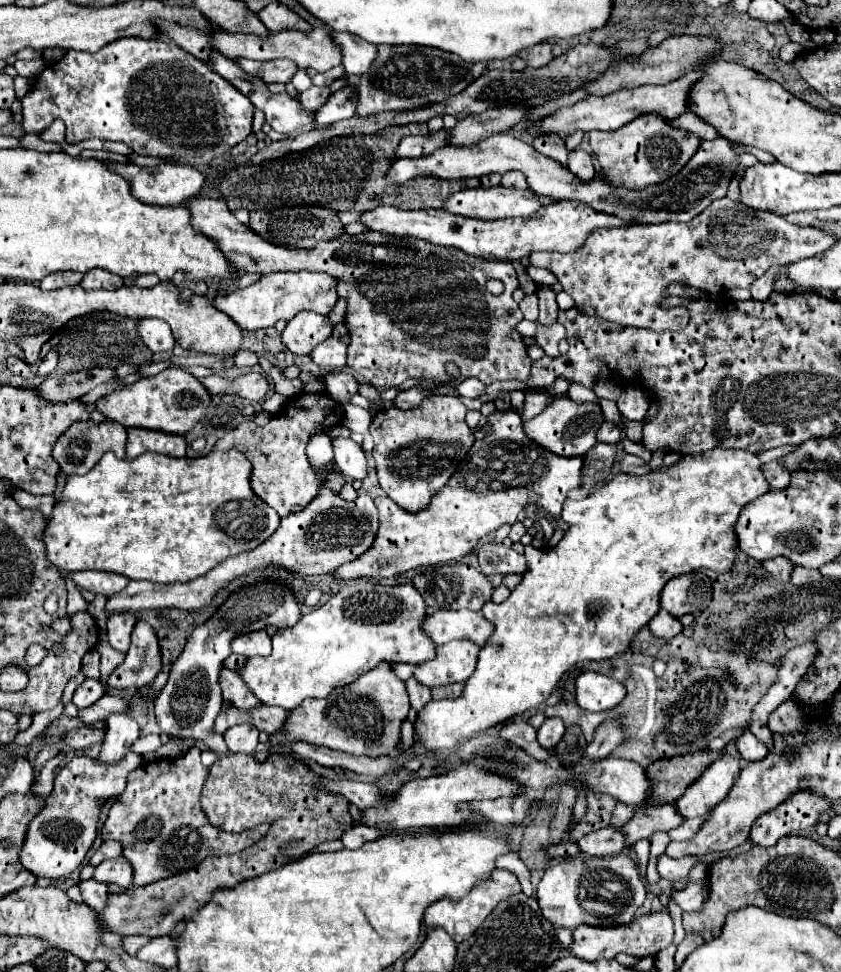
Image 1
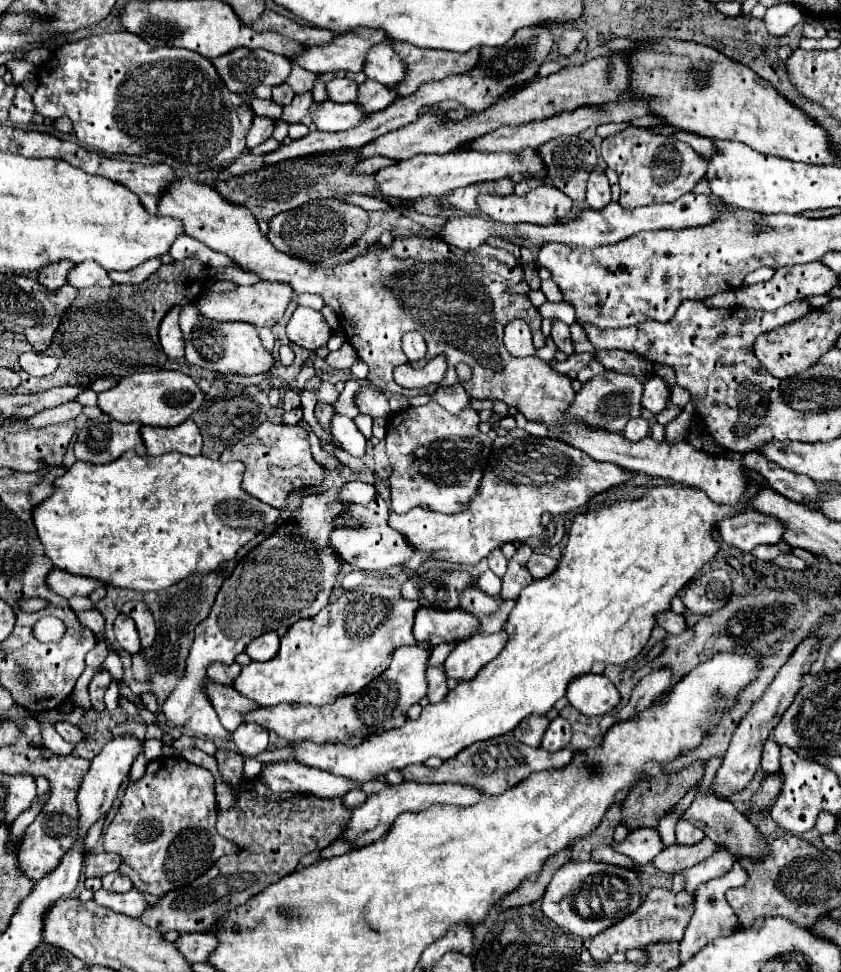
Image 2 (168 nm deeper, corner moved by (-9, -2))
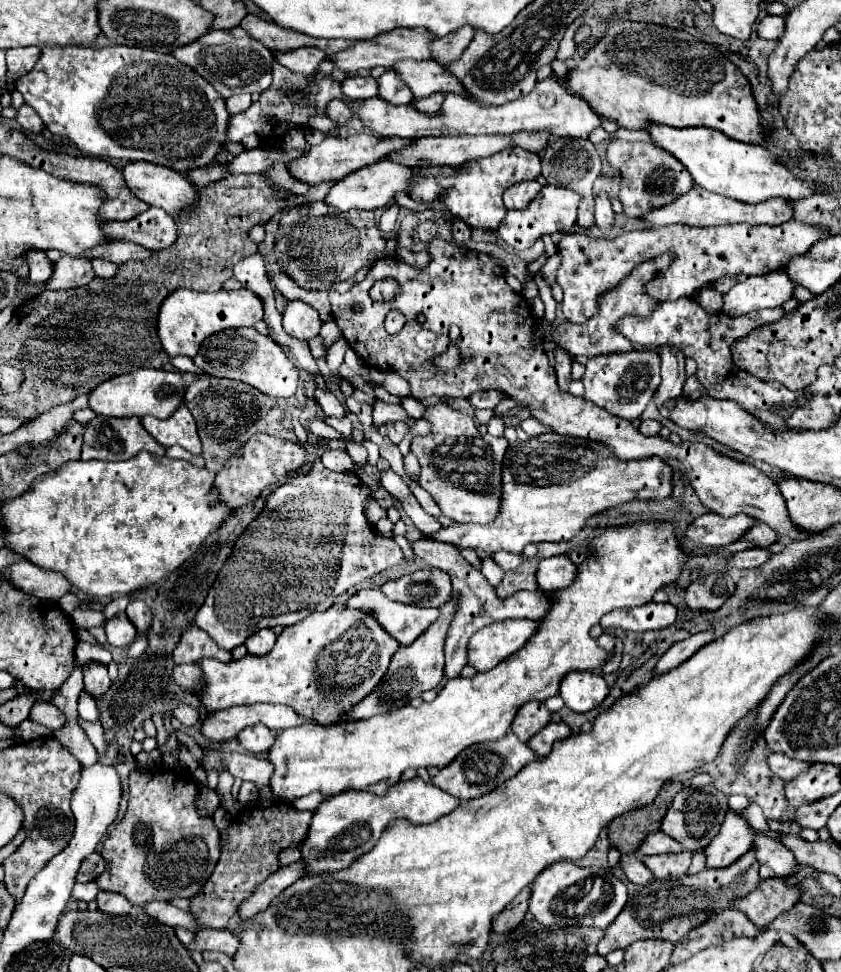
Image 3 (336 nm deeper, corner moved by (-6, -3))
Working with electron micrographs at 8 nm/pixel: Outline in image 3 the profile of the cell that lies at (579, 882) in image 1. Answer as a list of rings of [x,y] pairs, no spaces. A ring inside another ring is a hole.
[[[569,860],[551,864],[531,884],[529,912],[543,926],[607,928],[627,904],[625,884],[607,868],[581,868]]]

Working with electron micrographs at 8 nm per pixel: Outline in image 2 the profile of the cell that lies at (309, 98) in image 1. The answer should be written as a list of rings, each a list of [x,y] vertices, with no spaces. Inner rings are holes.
[[[332,79],[326,85],[328,99],[334,103],[352,103],[356,99],[356,91],[358,91],[358,85],[350,79]]]

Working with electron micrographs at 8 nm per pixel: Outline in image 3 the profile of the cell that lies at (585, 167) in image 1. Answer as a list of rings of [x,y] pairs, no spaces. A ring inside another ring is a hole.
[[[599,192],[595,198],[595,222],[601,230],[609,230],[615,222],[615,212],[611,210],[611,202],[605,192]]]

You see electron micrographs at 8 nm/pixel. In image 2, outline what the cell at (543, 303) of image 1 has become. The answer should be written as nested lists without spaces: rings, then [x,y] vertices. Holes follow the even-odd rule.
[[[554,319],[552,323],[552,341],[556,343],[556,347],[568,355],[574,353],[574,345],[570,341],[570,329],[566,323],[562,323],[560,319]]]

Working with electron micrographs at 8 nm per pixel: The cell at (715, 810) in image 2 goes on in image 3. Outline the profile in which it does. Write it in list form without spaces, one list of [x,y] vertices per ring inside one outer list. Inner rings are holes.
[[[755,832],[753,850],[757,852],[757,860],[761,864],[761,878],[785,878],[799,870],[793,852],[773,838]]]

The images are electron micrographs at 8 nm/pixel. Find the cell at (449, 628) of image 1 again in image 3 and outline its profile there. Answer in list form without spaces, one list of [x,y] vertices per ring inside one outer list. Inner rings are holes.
[[[379,588],[359,590],[345,604],[349,610],[371,610],[379,626],[401,646],[409,646],[439,616],[437,608],[417,608],[411,604],[389,600]]]

